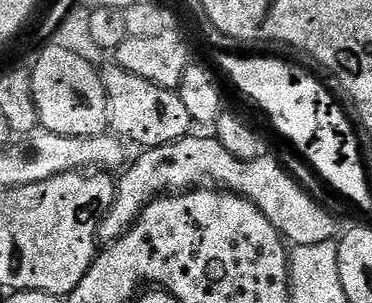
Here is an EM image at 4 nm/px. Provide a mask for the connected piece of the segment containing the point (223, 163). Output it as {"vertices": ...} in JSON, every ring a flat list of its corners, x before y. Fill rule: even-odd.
{"vertices":[[196,135,183,136,180,140,170,142,166,146,145,148,139,153,141,156,133,164,131,161,123,169,122,175,124,177,119,177,114,202,108,213,100,220,98,240,101,245,113,244,119,236,125,236,135,224,136,219,144,213,145,206,151,204,153,200,165,194,186,192,205,186,215,186,225,192,232,192,236,196,244,196,251,204,258,206,258,210,262,210,262,214,266,214,266,218,270,218,272,225,280,231,281,236,289,245,314,246,318,242,337,239,338,231,336,232,335,218,271,154,265,154,253,160,234,158,234,154,230,154,230,150,226,150,226,146,222,146,222,142,218,142,215,135]]}

